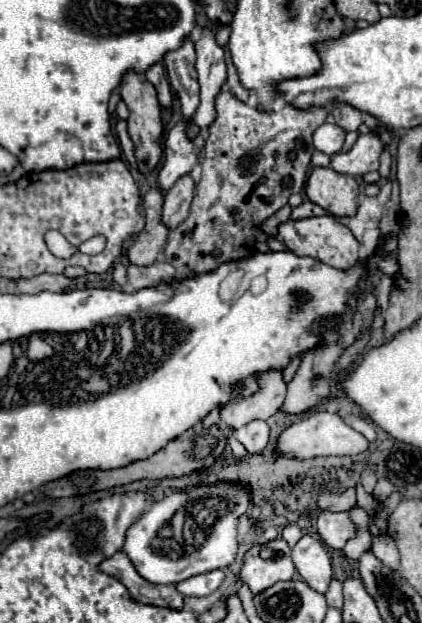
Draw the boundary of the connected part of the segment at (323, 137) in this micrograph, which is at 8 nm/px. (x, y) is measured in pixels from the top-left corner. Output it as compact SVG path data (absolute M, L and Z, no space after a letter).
M321 124L315 132L313 132L313 146L315 150L323 152L323 154L337 154L343 146L345 140L345 132L335 126L335 124Z

